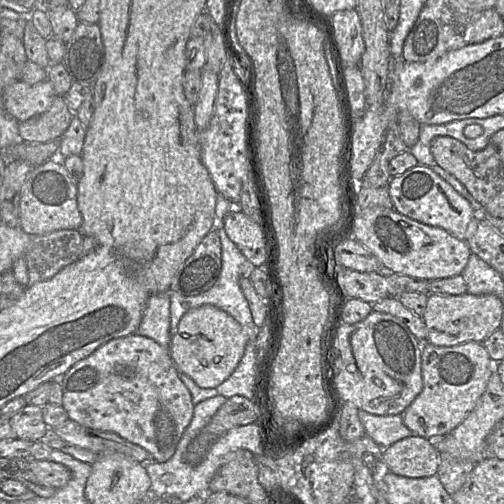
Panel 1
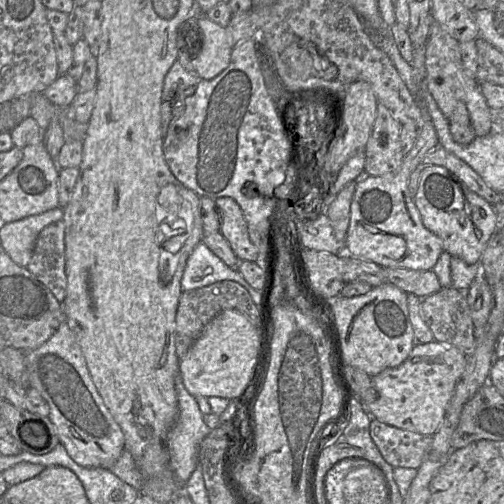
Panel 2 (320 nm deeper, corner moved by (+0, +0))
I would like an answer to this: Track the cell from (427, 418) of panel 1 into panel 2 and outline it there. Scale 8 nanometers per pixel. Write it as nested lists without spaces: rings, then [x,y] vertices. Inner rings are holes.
[[[434,340],[427,344],[415,345],[402,364],[387,368],[371,378],[377,392],[377,399],[365,405],[365,409],[372,418],[382,423],[421,435],[433,436],[443,422],[447,406],[465,369],[466,362],[467,355],[451,344]]]

